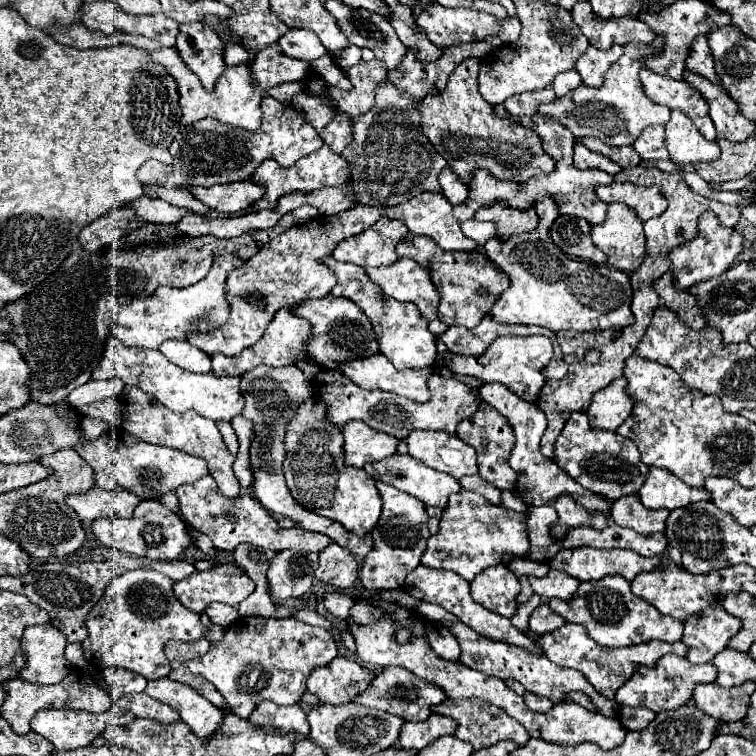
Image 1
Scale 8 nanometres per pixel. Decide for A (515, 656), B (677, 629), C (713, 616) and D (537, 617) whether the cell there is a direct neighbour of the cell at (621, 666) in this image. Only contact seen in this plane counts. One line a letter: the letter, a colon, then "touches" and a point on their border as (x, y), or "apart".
A: touches (582, 674)
B: touches (618, 647)
C: touches (686, 646)
D: touches (553, 630)

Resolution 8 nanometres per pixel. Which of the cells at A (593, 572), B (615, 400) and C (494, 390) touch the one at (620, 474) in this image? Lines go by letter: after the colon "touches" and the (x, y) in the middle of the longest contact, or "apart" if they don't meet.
A: apart
B: touches (595, 428)
C: touches (575, 480)

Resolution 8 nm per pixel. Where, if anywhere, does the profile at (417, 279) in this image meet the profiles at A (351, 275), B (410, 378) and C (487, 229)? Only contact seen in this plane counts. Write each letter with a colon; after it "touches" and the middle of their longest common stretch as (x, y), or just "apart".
A: touches (393, 298)
B: apart
C: apart

